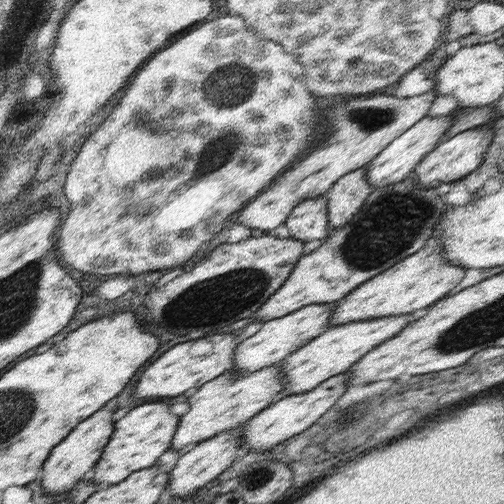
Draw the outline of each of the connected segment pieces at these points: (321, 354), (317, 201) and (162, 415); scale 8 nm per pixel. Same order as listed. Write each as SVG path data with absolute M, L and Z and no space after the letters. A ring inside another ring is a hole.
M420 310L420 314L408 313L398 316L382 317L372 320L361 320L350 322L340 326L330 326L326 332L281 362L280 376L285 382L283 392L279 395L286 396L300 394L316 388L326 379L346 373L353 364L356 364L367 352L370 352L376 345L382 344L396 336L402 328L406 328L412 320L418 316L424 316L426 310Z
M327 195L303 200L285 220L290 236L303 243L330 235Z
M162 402L142 404L130 410L124 418L120 418L114 426L116 430L108 446L102 452L102 458L98 460L96 474L92 480L102 487L121 483L128 474L142 468L150 468L162 454L167 452L179 425L179 416L172 413L170 406L171 404L162 404Z

